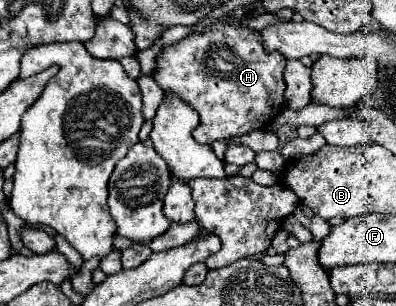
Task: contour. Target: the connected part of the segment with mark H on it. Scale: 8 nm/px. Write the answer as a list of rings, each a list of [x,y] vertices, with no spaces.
[[[222,18],[214,22],[204,32],[194,32],[180,42],[168,44],[162,48],[162,52],[156,56],[156,68],[154,68],[154,80],[164,92],[176,94],[180,100],[190,104],[200,114],[200,124],[194,130],[194,138],[200,144],[212,144],[220,138],[232,138],[242,136],[252,130],[266,128],[282,110],[284,110],[284,66],[286,58],[280,52],[268,52],[264,50],[262,38],[258,30],[250,26],[242,26],[236,18]]]

